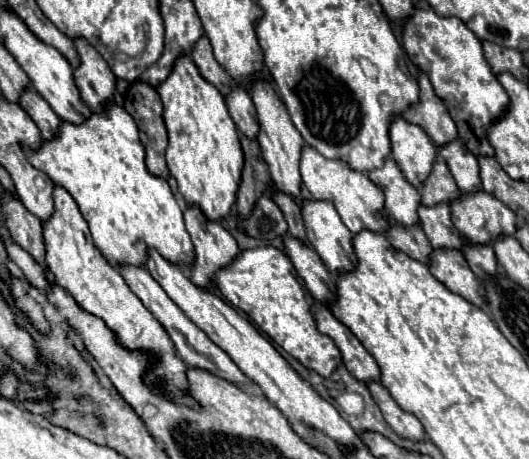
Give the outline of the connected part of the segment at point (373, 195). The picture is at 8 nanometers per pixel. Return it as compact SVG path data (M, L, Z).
M305 144L301 152L301 178L315 200L331 200L335 204L343 224L351 230L351 234L357 234L363 228L385 232L385 220L377 218L377 210L383 210L383 192L363 172L351 170L343 160L329 160L313 146Z

